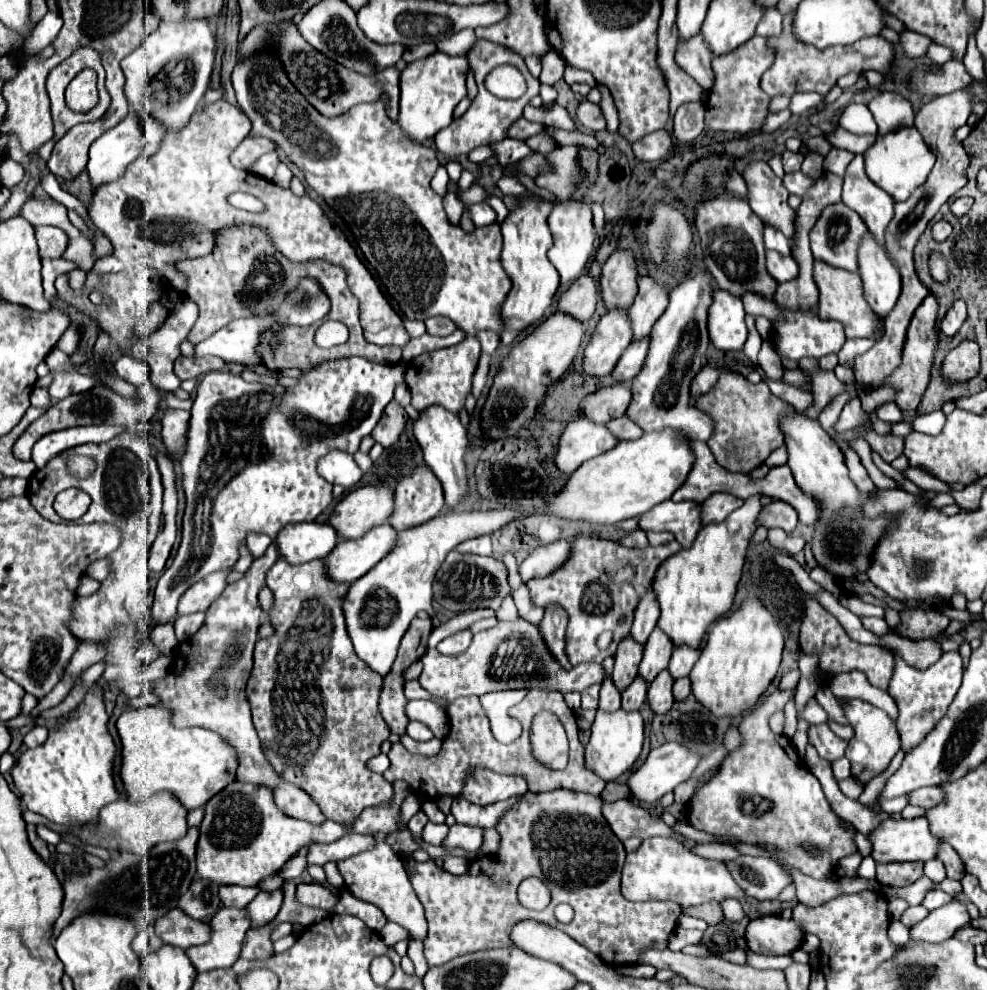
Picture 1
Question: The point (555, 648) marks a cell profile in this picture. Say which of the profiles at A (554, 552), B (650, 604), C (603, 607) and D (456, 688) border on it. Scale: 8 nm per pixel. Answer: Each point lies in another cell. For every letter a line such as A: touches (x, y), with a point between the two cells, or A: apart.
A: apart
B: apart
C: touches (564, 632)
D: touches (550, 652)

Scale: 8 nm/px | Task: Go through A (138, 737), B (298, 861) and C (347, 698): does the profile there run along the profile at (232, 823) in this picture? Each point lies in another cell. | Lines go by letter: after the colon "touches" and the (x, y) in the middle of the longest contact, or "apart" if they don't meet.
A: touches (218, 791)
B: touches (293, 855)
C: touches (336, 823)

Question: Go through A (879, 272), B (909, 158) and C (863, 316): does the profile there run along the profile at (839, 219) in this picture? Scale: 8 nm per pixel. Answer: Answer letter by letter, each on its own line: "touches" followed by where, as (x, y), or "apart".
A: touches (856, 252)
B: apart
C: touches (835, 265)

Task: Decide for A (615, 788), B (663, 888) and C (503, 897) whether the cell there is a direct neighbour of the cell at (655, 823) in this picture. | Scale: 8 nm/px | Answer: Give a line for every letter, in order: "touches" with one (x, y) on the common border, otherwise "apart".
A: touches (616, 801)
B: touches (662, 836)
C: touches (608, 824)

